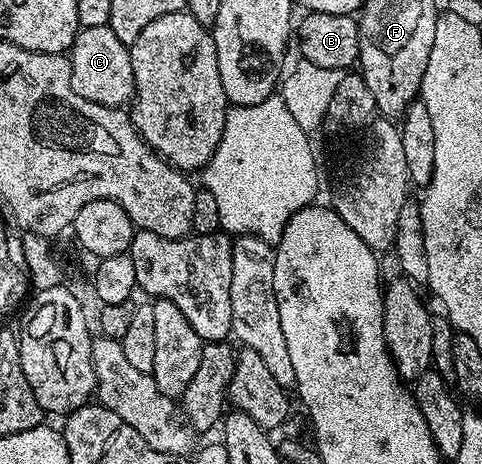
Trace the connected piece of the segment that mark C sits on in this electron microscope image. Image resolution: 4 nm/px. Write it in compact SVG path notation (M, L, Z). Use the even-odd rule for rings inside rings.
M109 25L99 28L80 27L68 60L71 64L71 88L75 88L83 100L91 100L100 106L121 108L132 99L135 72L131 72L129 47L123 44L123 40L119 40L119 36L115 36L115 32L111 32Z

